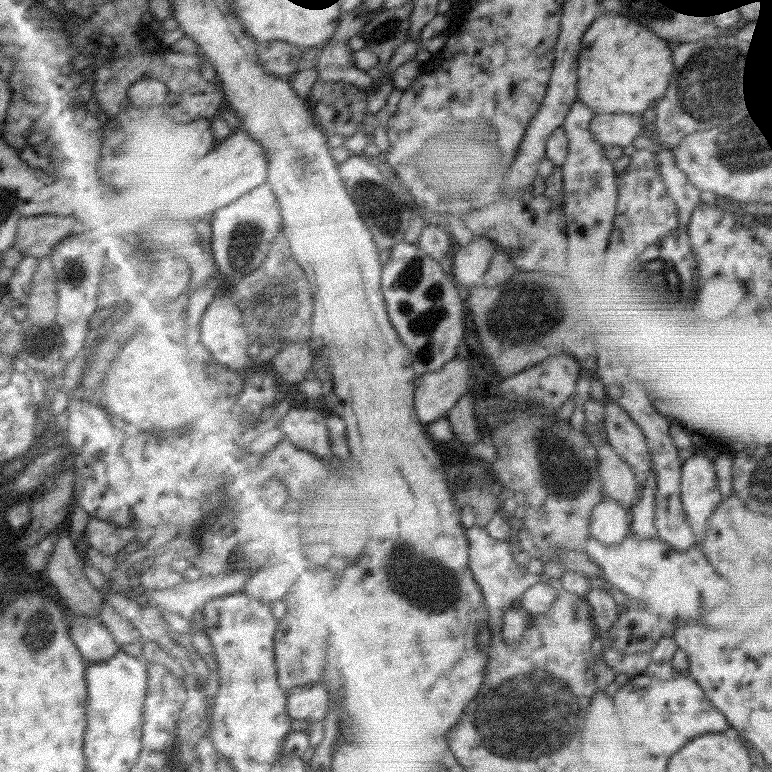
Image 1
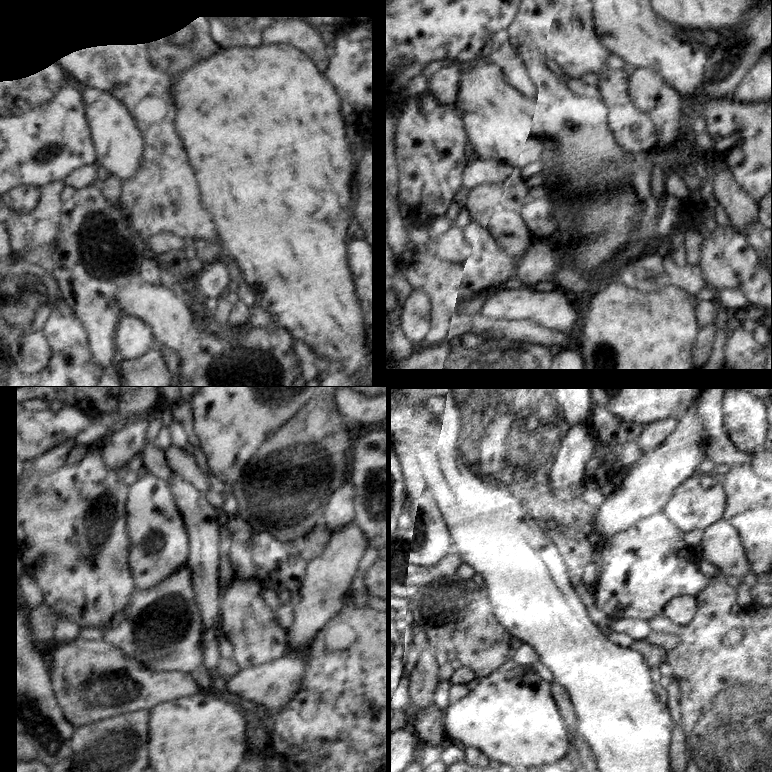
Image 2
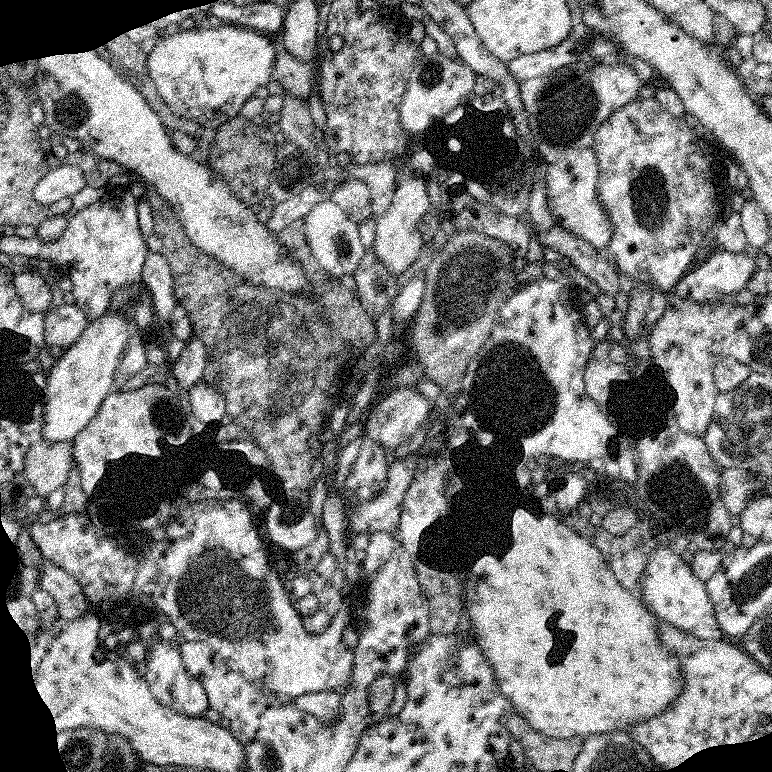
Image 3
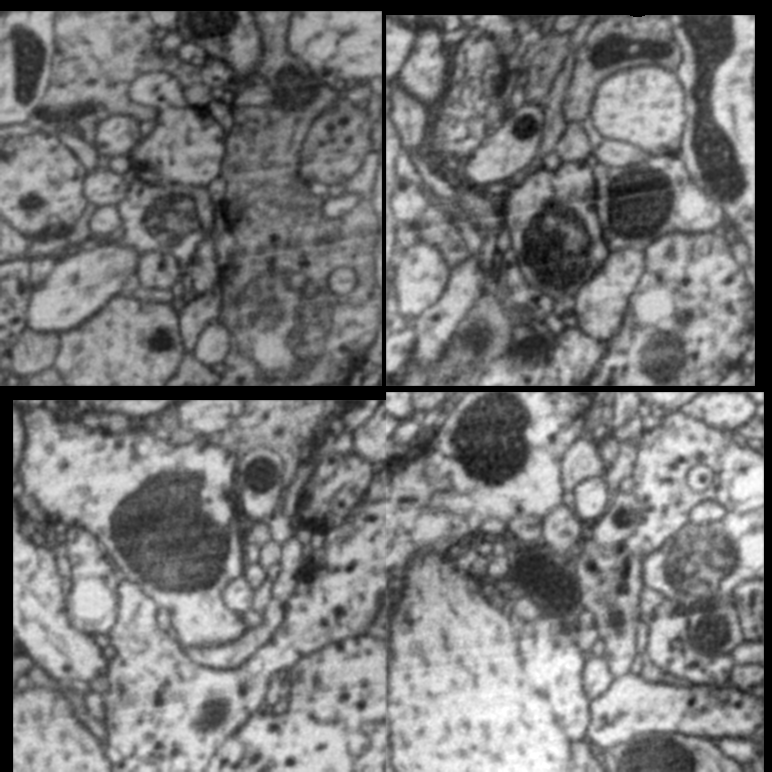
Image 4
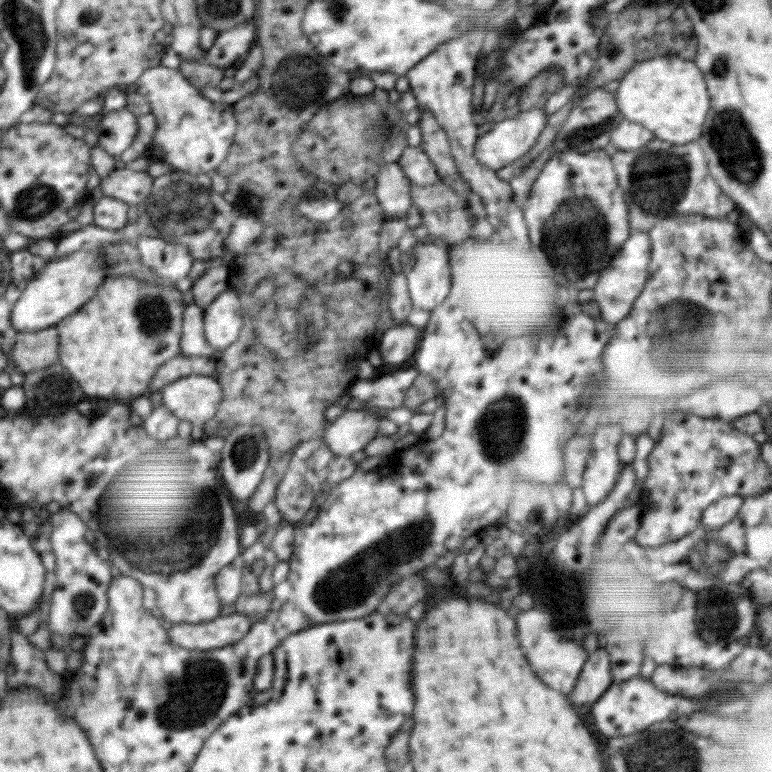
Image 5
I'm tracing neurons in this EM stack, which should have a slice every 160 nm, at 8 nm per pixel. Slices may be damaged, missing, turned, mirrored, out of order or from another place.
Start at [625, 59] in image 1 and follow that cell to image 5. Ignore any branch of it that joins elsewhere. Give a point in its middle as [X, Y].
[668, 96]

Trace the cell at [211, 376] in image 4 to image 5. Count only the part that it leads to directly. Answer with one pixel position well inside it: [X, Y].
[182, 366]

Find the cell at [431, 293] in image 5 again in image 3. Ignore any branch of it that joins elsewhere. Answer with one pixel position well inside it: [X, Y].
[399, 239]

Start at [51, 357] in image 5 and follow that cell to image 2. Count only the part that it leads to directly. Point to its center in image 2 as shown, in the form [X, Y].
[742, 352]

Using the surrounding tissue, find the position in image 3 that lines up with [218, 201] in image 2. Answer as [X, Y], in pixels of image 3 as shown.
[580, 566]

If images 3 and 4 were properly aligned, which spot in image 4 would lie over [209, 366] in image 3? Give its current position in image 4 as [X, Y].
[224, 312]

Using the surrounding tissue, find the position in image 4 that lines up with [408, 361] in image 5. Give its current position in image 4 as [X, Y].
[391, 375]

